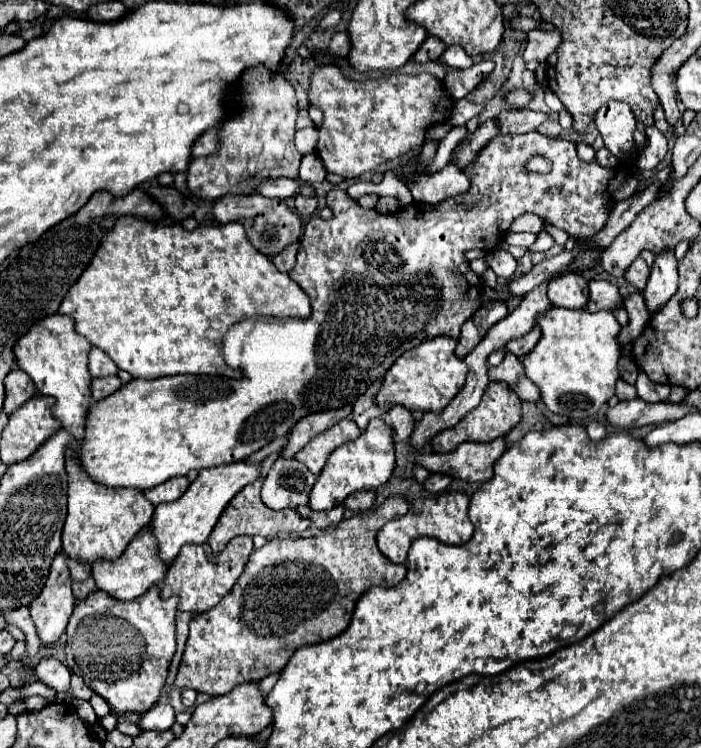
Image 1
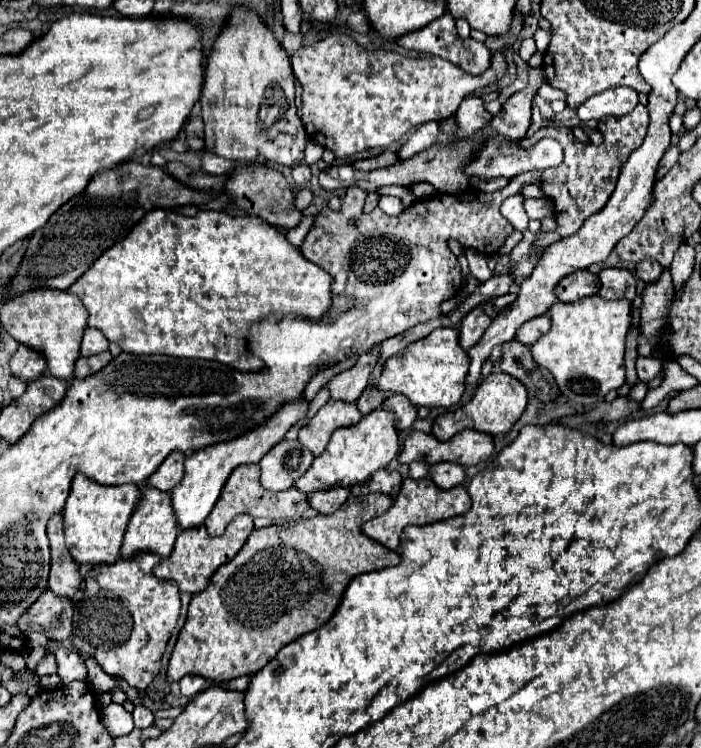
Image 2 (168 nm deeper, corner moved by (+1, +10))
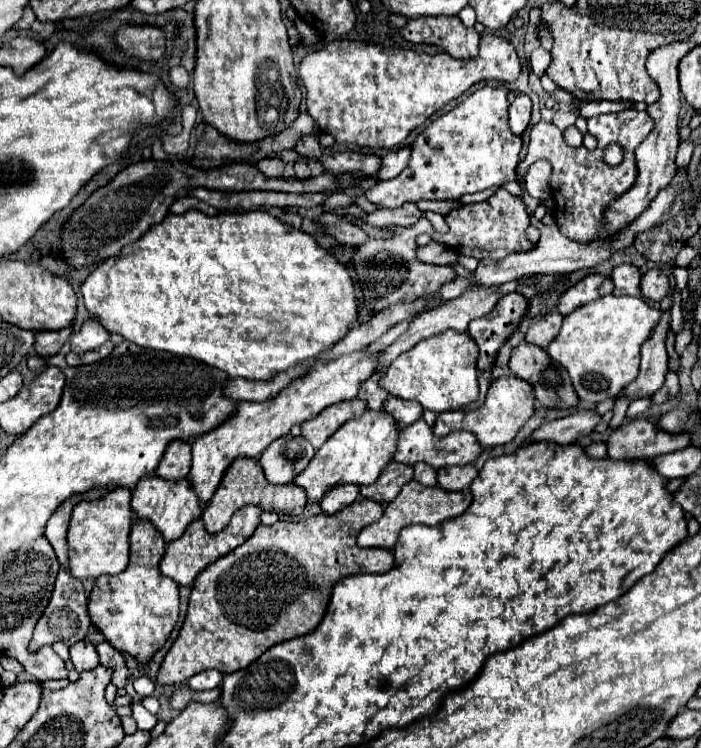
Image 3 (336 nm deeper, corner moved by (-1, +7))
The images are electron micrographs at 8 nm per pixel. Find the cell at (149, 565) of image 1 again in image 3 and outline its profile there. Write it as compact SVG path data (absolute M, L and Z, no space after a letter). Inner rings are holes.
M148 475L138 481L138 487L132 491L132 509L138 519L150 519L156 529L164 535L164 541L170 543L178 539L188 523L198 519L202 515L202 507L198 503L198 495L190 491L190 479L174 479L174 483L166 479L158 479L158 475Z

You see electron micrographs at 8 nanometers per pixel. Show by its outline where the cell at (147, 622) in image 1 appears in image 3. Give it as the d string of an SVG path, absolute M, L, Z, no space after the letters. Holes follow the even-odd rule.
M134 523L130 529L130 565L126 571L112 575L110 583L96 579L88 603L92 623L106 635L112 647L134 655L142 663L150 661L166 643L178 621L178 583L158 571L164 547L162 535L150 523Z

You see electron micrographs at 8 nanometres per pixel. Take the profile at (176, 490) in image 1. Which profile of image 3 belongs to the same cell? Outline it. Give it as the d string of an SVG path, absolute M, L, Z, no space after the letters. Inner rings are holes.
M174 439L170 447L166 447L166 455L162 463L156 467L156 473L164 479L182 479L190 473L190 443L182 439Z

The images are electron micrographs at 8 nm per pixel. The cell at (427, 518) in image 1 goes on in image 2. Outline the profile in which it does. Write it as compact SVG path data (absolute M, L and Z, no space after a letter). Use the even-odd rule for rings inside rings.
M408 478L408 480L404 480L402 490L394 500L394 506L386 514L380 514L380 516L372 518L370 522L366 522L362 526L362 530L364 530L366 536L380 542L382 546L386 546L390 550L396 550L398 544L400 544L400 534L406 526L442 522L442 520L448 520L448 518L454 518L454 516L462 516L468 508L470 508L470 496L468 496L464 486L454 486L450 490L442 490L436 484L432 484L430 478L420 478L420 480Z

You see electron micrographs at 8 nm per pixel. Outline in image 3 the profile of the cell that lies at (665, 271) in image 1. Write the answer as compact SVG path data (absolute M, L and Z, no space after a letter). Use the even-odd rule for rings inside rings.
M664 313L660 323L654 329L654 335L642 345L642 363L640 363L640 373L638 377L622 389L616 399L626 397L626 399L642 399L642 397L652 397L666 379L668 373L668 355L666 355L666 331L670 327L670 313Z

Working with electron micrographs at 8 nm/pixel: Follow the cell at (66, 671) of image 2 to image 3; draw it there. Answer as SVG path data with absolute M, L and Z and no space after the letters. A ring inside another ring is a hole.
M82 639L82 641L74 643L70 647L70 657L72 657L72 663L74 663L74 667L76 667L78 673L92 671L100 663L96 647L94 647L94 643L90 639Z

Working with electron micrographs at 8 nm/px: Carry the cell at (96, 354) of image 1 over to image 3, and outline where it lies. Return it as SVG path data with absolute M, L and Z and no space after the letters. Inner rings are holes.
M84 321L84 325L80 327L80 331L76 331L70 337L70 345L74 353L86 353L90 349L100 347L104 341L108 341L108 331L96 323L96 321Z

